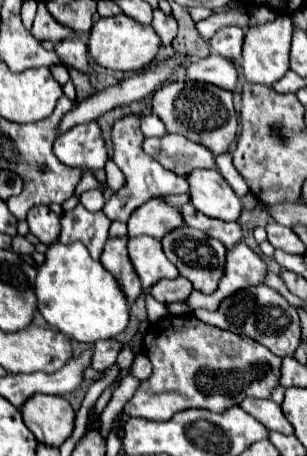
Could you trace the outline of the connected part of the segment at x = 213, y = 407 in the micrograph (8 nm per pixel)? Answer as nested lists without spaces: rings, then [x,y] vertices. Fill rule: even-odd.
[[[167,315],[149,325],[147,333],[143,335],[143,349],[153,365],[153,373],[149,379],[141,381],[135,395],[125,403],[125,413],[129,417],[143,417],[151,421],[167,421],[177,411],[185,409],[209,409],[215,413],[223,413],[229,407],[239,405],[245,397],[269,399],[271,391],[279,385],[281,379],[281,357],[273,355],[265,345],[257,343],[255,339],[239,333],[231,333],[209,323],[203,323],[197,317],[189,315]]]

